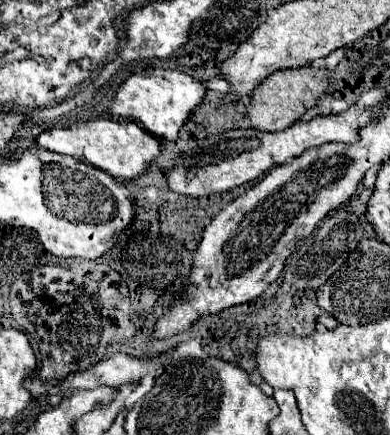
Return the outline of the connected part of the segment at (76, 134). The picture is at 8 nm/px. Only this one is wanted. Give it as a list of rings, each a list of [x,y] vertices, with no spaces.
[[[96,119],[80,125],[72,125],[68,129],[50,129],[36,137],[36,143],[42,145],[48,151],[70,155],[78,161],[84,161],[92,167],[98,167],[106,173],[110,173],[116,179],[134,179],[148,169],[148,165],[160,155],[162,147],[152,133],[146,133],[142,127],[134,123],[118,123],[112,119]]]

